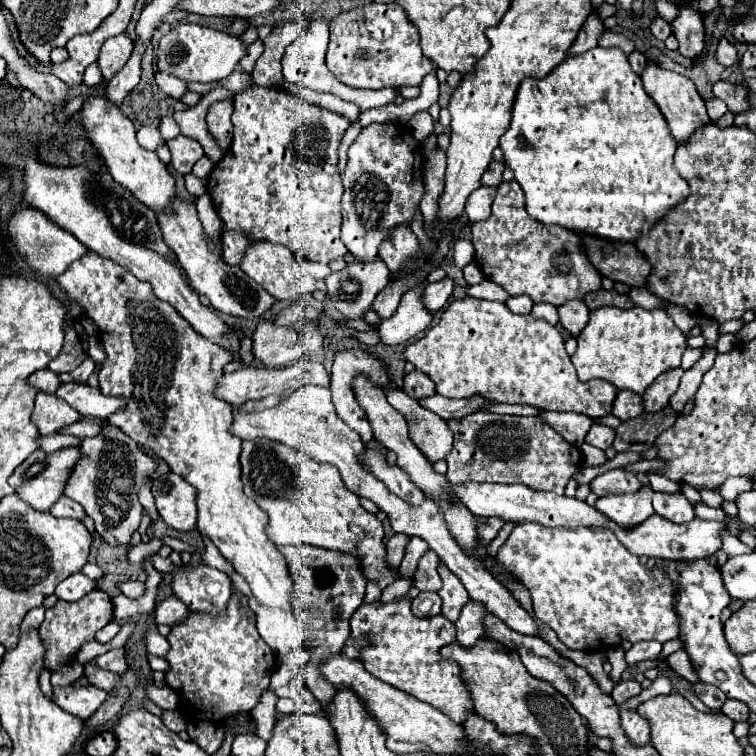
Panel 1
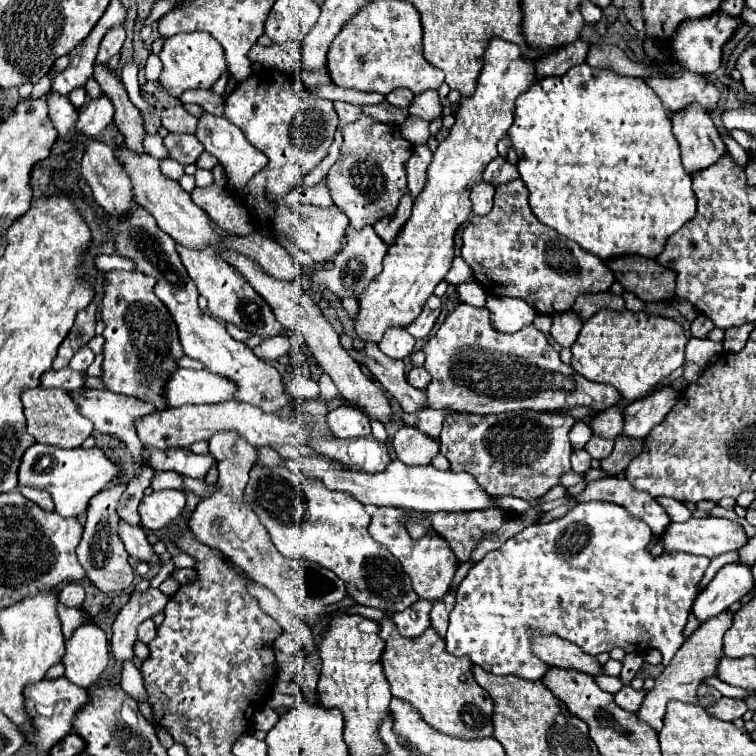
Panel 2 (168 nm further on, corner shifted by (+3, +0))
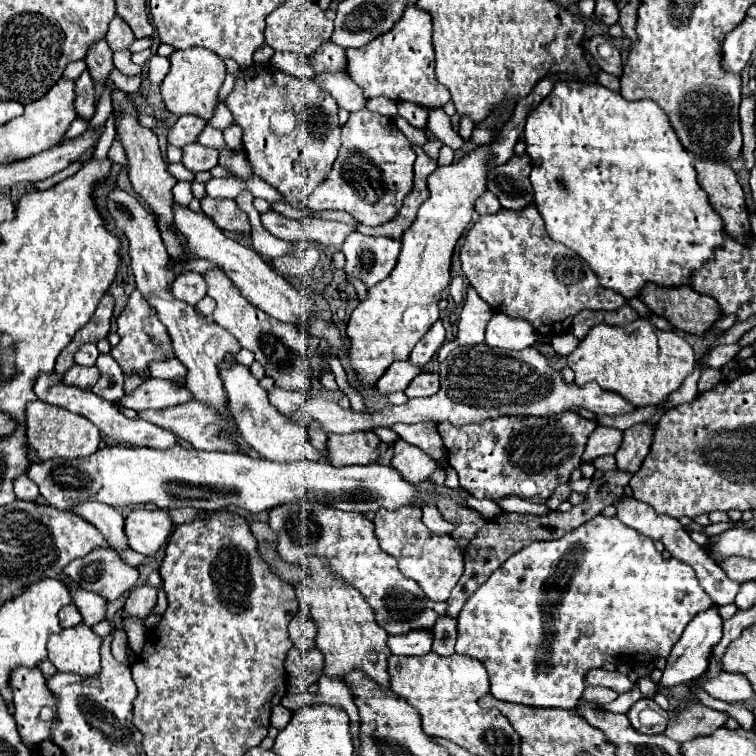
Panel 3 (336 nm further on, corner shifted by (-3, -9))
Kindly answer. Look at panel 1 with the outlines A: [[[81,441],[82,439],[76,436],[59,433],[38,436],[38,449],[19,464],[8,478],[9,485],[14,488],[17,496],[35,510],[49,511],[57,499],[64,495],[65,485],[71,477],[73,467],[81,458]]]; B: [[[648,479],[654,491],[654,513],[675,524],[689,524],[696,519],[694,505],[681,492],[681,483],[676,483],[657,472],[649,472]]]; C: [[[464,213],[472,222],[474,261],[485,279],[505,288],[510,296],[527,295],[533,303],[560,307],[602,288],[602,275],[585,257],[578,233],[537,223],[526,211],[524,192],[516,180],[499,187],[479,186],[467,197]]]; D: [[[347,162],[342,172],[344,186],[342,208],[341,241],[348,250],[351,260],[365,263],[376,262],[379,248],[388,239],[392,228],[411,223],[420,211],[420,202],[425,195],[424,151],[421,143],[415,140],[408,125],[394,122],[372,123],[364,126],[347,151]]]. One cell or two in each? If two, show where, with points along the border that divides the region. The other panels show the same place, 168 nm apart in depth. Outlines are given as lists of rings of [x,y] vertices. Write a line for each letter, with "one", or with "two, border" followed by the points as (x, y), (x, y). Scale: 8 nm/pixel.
A: two, border (79, 447), (66, 446), (52, 454), (46, 454), (38, 449)
B: two, border (654, 492), (656, 490), (668, 493), (680, 492)
C: two, border (497, 187), (490, 205), (489, 215), (472, 223)
D: one

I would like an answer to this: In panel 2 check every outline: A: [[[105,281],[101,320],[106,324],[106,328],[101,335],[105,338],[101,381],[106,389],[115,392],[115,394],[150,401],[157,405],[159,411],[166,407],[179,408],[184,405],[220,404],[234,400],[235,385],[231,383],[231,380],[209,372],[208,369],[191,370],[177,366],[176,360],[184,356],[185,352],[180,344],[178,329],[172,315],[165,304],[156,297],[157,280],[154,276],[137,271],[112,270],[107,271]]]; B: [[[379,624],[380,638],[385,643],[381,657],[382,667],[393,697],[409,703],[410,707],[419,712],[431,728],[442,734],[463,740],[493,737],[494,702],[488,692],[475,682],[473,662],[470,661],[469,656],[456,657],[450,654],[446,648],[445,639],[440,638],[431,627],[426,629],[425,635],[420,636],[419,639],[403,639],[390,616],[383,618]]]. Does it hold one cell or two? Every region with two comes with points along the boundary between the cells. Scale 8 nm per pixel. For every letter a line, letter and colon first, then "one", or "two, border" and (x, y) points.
A: two, border (177, 366), (170, 373), (162, 389), (162, 401), (166, 406)
B: one

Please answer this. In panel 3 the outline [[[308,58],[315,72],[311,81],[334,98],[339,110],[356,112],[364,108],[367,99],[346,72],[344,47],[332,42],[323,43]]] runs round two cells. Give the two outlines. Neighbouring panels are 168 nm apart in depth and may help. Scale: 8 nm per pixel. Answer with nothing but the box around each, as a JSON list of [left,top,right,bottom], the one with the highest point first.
[[308,42,347,73],[311,70,366,111]]

